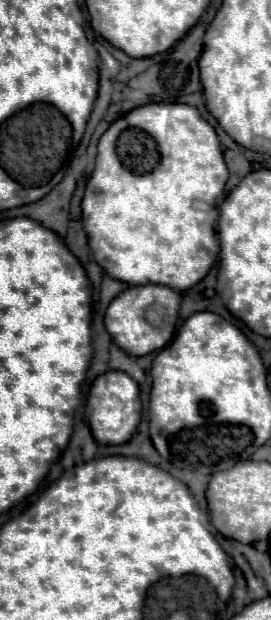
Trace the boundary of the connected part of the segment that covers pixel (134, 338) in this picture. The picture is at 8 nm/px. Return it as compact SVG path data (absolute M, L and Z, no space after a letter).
M166 285L128 287L110 303L104 315L104 325L118 347L122 347L128 355L140 357L164 349L164 345L172 341L178 323L178 307L180 307L180 293Z

